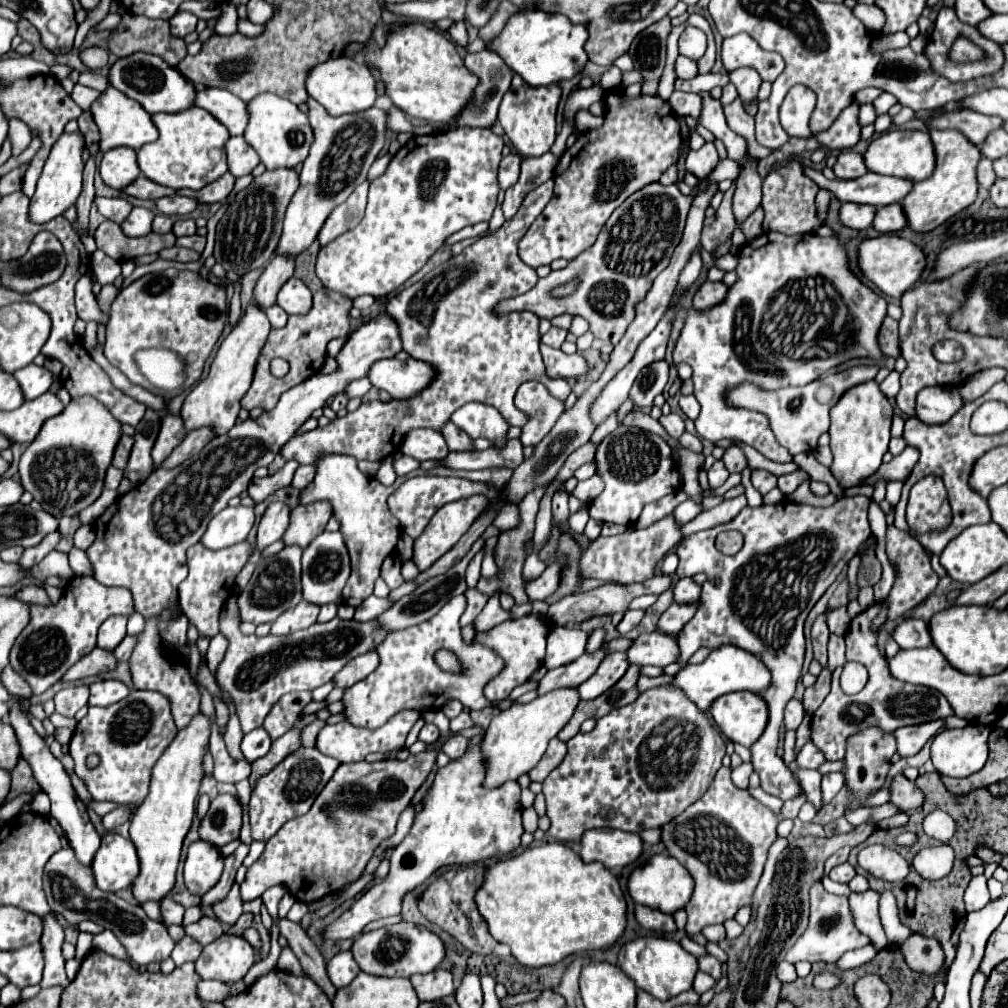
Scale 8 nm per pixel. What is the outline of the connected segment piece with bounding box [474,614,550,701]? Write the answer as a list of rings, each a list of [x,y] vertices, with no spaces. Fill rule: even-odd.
[[[529,614],[522,617],[522,619],[504,621],[500,625],[492,627],[490,631],[476,633],[474,635],[474,641],[476,643],[484,643],[486,647],[490,647],[504,661],[504,669],[492,681],[488,681],[486,687],[484,687],[484,697],[488,701],[506,699],[514,687],[518,687],[524,681],[528,681],[528,677],[532,675],[532,671],[542,665],[544,651],[546,651],[546,635],[548,635],[548,629],[550,629],[550,621],[546,617],[545,620],[542,620],[537,616]]]

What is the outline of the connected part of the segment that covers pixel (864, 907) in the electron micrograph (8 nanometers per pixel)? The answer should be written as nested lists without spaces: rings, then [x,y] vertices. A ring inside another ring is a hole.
[[[874,889],[862,891],[862,893],[850,893],[850,905],[852,913],[856,917],[856,927],[870,937],[872,945],[880,951],[888,947],[882,923],[880,923],[880,913],[878,913],[878,903],[880,903],[880,893]]]

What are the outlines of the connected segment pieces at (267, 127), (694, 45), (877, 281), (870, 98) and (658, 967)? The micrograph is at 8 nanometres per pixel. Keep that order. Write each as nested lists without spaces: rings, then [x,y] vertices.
[[[262,93],[260,97],[254,97],[248,103],[248,109],[250,109],[250,121],[244,131],[244,139],[256,149],[266,169],[268,171],[282,169],[282,167],[296,169],[298,165],[302,165],[314,143],[314,133],[308,123],[308,115],[302,113],[290,101],[284,101],[270,93]]]
[[[686,25],[686,29],[680,35],[678,47],[680,47],[682,55],[698,61],[706,51],[706,33],[696,29],[696,27],[692,27],[692,25]]]
[[[880,235],[876,239],[866,239],[858,247],[858,263],[862,273],[886,295],[900,299],[906,291],[914,287],[914,283],[922,277],[926,269],[926,257],[924,251],[914,245],[912,241],[906,241],[898,235]]]
[[[874,87],[865,88],[860,90],[854,100],[858,101],[861,105],[866,103],[872,103],[883,91]]]
[[[652,935],[626,943],[618,953],[618,967],[636,983],[638,989],[654,995],[660,1001],[668,1001],[670,997],[692,989],[694,977],[698,973],[698,959],[674,939]]]

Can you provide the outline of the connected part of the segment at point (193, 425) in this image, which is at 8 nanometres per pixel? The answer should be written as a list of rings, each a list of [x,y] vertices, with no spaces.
[[[250,303],[244,317],[238,321],[238,325],[232,329],[232,333],[224,339],[224,343],[216,351],[216,357],[210,363],[208,375],[200,379],[192,387],[192,391],[186,395],[182,411],[180,411],[186,431],[210,427],[216,435],[224,435],[234,427],[238,411],[240,411],[240,399],[252,383],[254,365],[268,333],[270,333],[270,321],[266,313],[258,309],[254,303]]]

